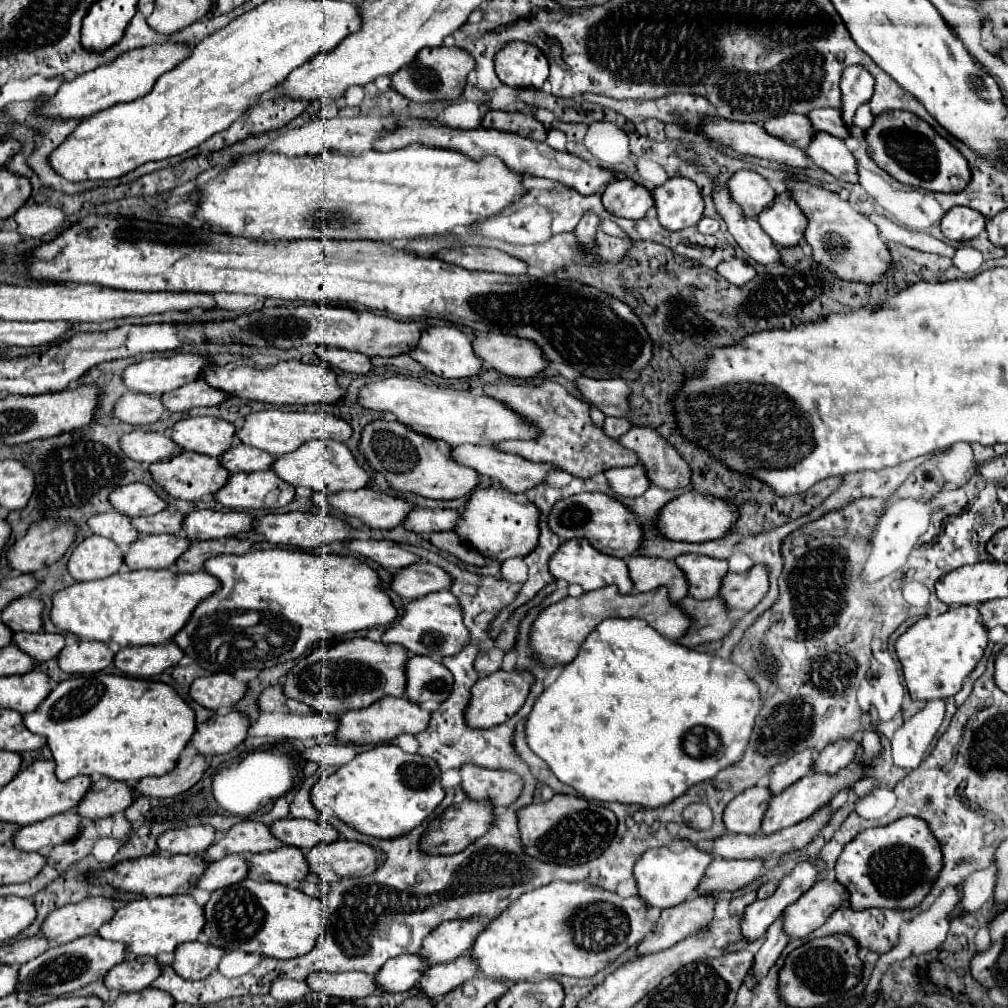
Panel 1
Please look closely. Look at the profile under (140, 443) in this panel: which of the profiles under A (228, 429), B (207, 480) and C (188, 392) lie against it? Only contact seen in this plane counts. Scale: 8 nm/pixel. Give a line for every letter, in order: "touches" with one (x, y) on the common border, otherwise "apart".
A: touches (176, 443)
B: touches (164, 459)
C: apart

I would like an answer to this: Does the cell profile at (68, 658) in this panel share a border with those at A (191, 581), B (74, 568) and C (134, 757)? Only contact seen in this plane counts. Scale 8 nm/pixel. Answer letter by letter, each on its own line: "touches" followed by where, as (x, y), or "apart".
A: touches (98, 641)
B: apart
C: touches (82, 674)

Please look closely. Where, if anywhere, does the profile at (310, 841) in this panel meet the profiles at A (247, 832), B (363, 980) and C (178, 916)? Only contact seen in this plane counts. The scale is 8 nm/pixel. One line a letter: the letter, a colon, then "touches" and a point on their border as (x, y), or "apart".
A: touches (273, 836)
B: apart
C: apart

